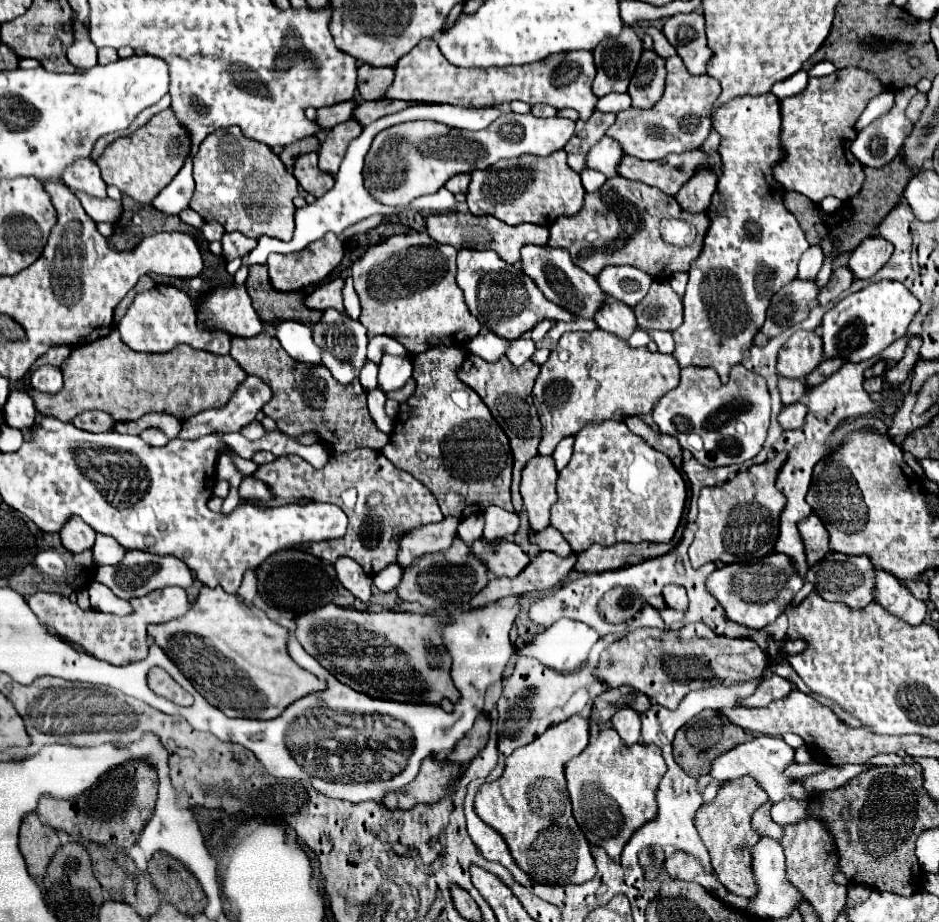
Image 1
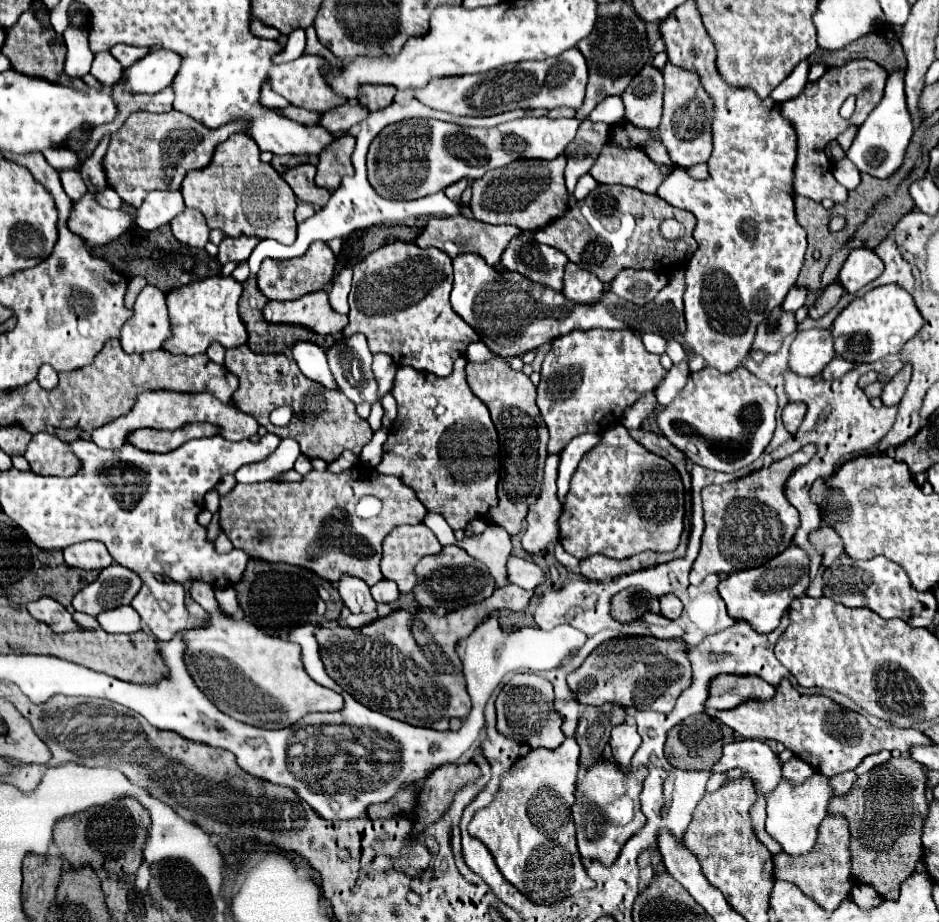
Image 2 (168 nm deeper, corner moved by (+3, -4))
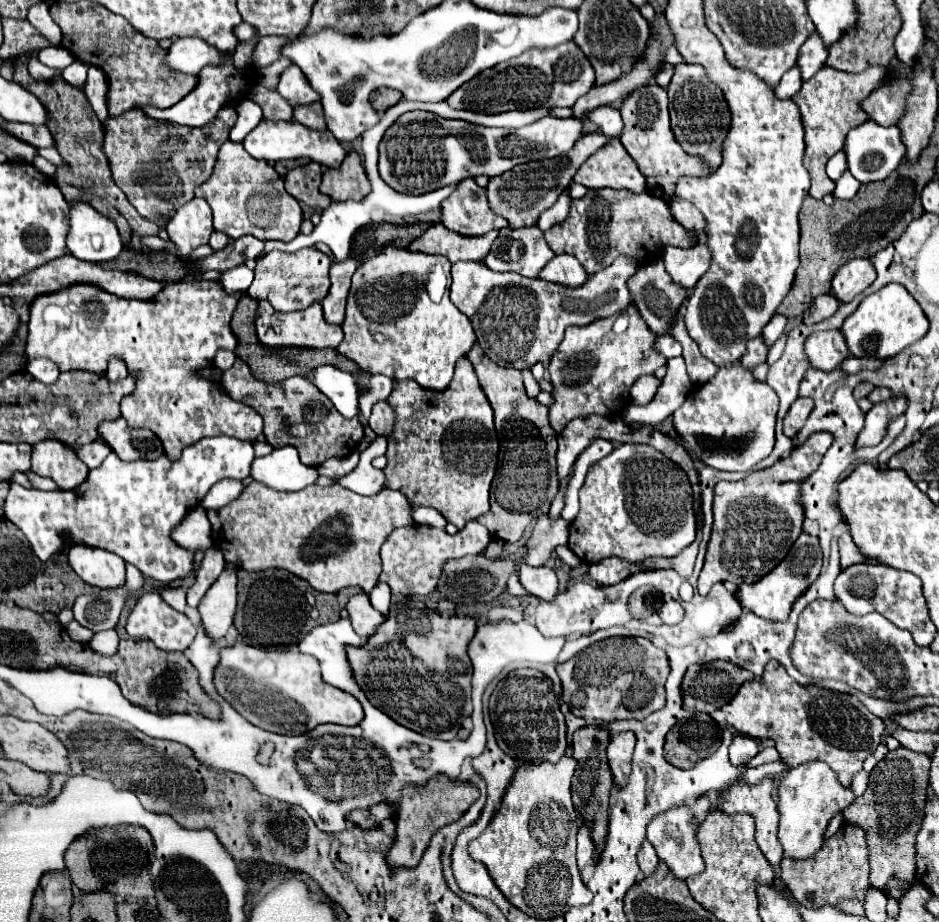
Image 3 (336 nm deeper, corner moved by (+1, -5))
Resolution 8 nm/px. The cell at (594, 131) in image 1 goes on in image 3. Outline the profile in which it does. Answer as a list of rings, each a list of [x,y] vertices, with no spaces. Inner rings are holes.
[[[566,190],[566,192],[560,196],[560,200],[554,204],[554,208],[546,210],[546,212],[540,216],[540,220],[538,220],[536,226],[538,226],[542,232],[546,232],[546,230],[550,230],[552,226],[562,224],[562,222],[568,218],[570,204],[572,204],[572,198],[568,196],[568,190]]]

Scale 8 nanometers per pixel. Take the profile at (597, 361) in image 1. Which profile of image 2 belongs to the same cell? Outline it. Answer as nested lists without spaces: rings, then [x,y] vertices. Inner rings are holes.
[[[574,329],[568,335],[556,337],[552,341],[552,349],[548,351],[542,363],[542,381],[538,385],[538,407],[542,419],[550,431],[548,453],[560,453],[576,435],[582,433],[604,433],[610,425],[620,423],[620,415],[624,407],[636,403],[644,391],[654,391],[656,385],[662,381],[666,369],[660,365],[660,357],[652,355],[644,349],[642,339],[632,329]]]

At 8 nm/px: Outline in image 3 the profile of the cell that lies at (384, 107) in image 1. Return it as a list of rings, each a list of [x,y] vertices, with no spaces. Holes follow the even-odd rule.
[[[314,102],[308,106],[294,108],[294,120],[312,128],[312,130],[326,130],[326,118],[322,116],[322,104]]]

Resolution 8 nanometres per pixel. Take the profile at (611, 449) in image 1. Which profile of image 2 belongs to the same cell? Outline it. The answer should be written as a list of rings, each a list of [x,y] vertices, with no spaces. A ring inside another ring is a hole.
[[[612,425],[602,441],[584,455],[572,477],[566,505],[560,515],[560,543],[578,559],[590,555],[606,555],[612,559],[628,559],[642,551],[674,551],[684,531],[684,485],[680,473],[664,457],[646,451],[636,443],[624,425]]]

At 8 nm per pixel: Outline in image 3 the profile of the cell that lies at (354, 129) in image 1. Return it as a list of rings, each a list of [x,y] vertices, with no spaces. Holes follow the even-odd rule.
[[[348,150],[340,168],[328,168],[324,172],[320,192],[332,200],[362,200],[370,192],[370,182],[356,150]]]

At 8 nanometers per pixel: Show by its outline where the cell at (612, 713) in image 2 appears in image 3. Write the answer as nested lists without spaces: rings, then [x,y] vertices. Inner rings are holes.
[[[584,726],[578,728],[574,732],[574,742],[572,742],[572,756],[576,758],[578,766],[576,766],[576,774],[572,780],[572,800],[576,810],[582,812],[584,820],[594,820],[594,842],[598,844],[598,852],[604,846],[604,838],[606,838],[606,826],[608,826],[608,794],[612,788],[612,776],[610,776],[610,766],[608,766],[608,758],[606,758],[606,748],[610,742],[610,732],[606,728],[596,726]]]

